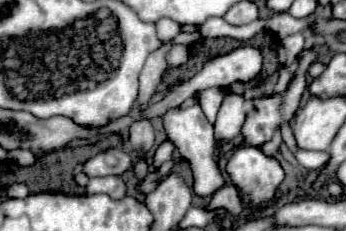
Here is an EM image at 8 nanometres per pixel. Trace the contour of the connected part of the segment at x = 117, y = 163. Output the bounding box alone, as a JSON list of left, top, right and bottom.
[84,148,134,178]

